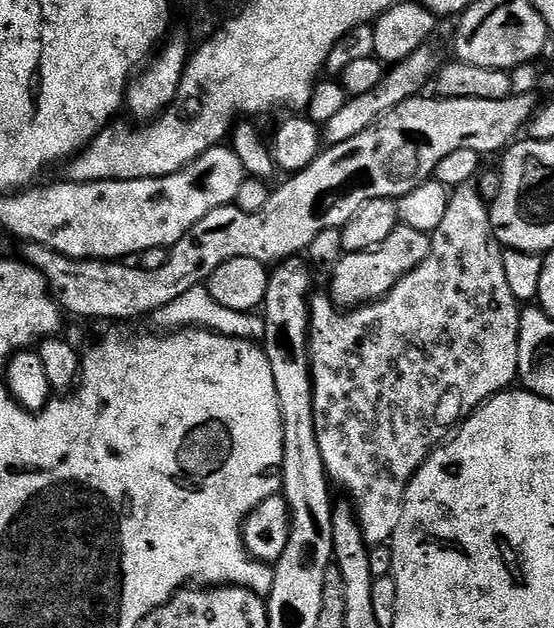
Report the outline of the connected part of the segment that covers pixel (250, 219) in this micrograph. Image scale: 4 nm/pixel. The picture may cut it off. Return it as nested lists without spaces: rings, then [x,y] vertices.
[[[512,93],[503,100],[459,100],[458,98],[438,98],[436,96],[418,96],[409,98],[399,104],[391,112],[383,115],[374,126],[368,126],[359,136],[351,136],[351,140],[340,142],[338,146],[322,149],[317,159],[306,170],[286,177],[285,183],[269,195],[267,204],[259,208],[259,212],[243,212],[235,204],[220,206],[203,220],[199,220],[169,250],[167,264],[160,268],[145,270],[140,264],[125,266],[121,260],[98,260],[96,258],[68,258],[47,248],[46,246],[24,247],[24,261],[35,267],[49,281],[49,289],[57,305],[66,315],[81,317],[86,320],[93,318],[141,318],[151,316],[159,308],[167,308],[171,300],[179,300],[191,288],[208,283],[209,277],[219,268],[219,264],[227,264],[227,260],[259,260],[266,264],[284,262],[286,258],[296,258],[304,255],[309,249],[311,240],[324,230],[340,230],[353,219],[355,212],[367,204],[367,200],[394,200],[407,196],[419,184],[430,181],[439,168],[439,160],[451,156],[451,152],[470,150],[482,156],[488,156],[498,150],[504,151],[518,137],[517,134],[528,127],[535,111],[538,109],[538,95]]]

